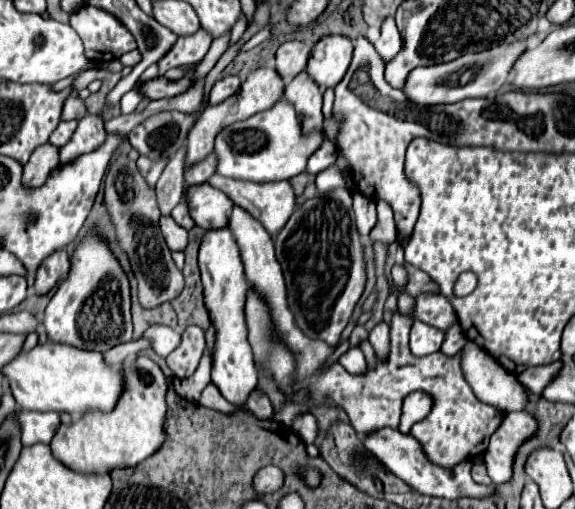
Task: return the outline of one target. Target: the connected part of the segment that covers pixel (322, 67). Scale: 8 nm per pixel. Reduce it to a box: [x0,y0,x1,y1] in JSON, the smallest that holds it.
[306,34,352,88]

